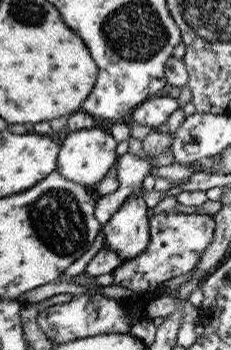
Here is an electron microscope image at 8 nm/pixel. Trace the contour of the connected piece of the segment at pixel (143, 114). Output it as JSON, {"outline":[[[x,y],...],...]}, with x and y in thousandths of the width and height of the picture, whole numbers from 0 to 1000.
{"outline":[[[688,269],[649,277],[571,323],[571,346],[589,354],[684,366],[727,349],[736,329],[762,320],[784,291],[736,274]]]}

